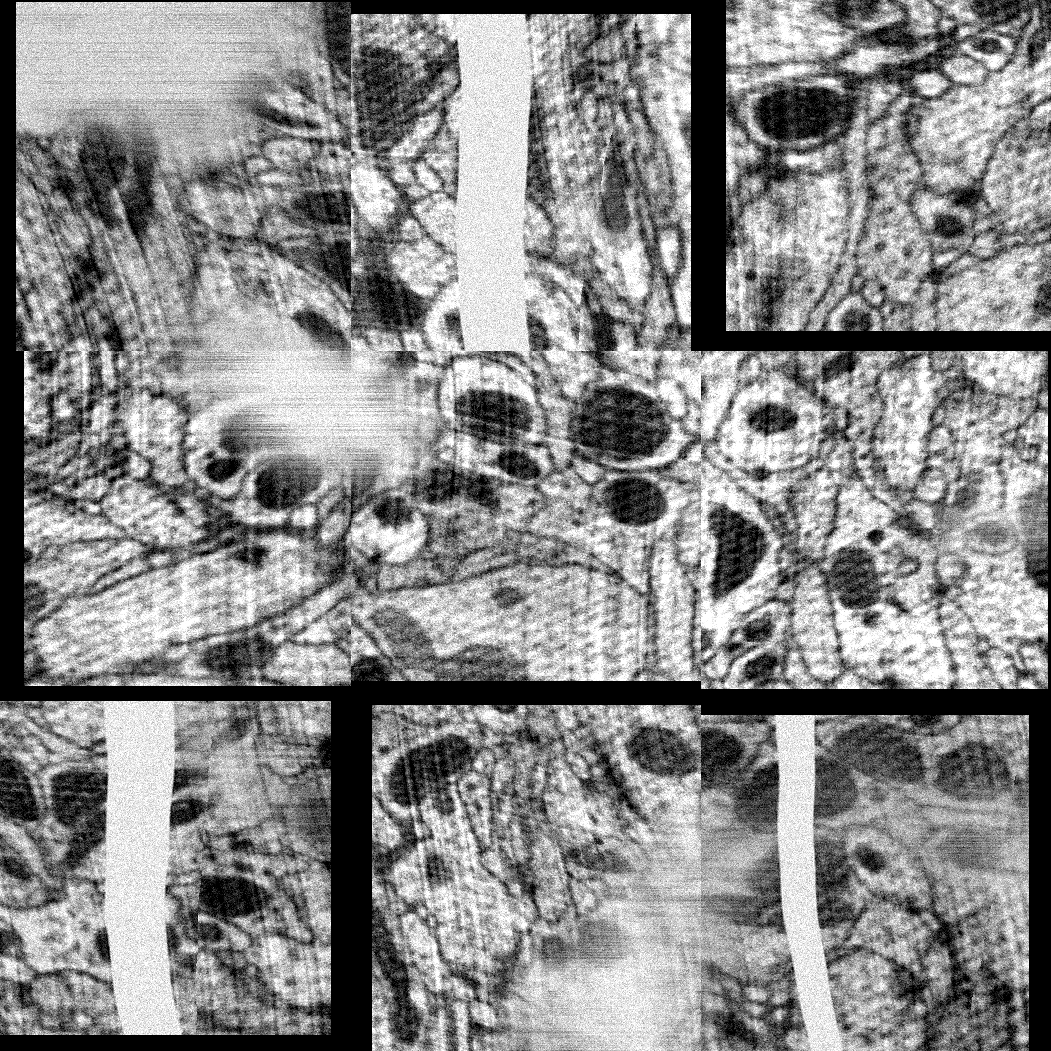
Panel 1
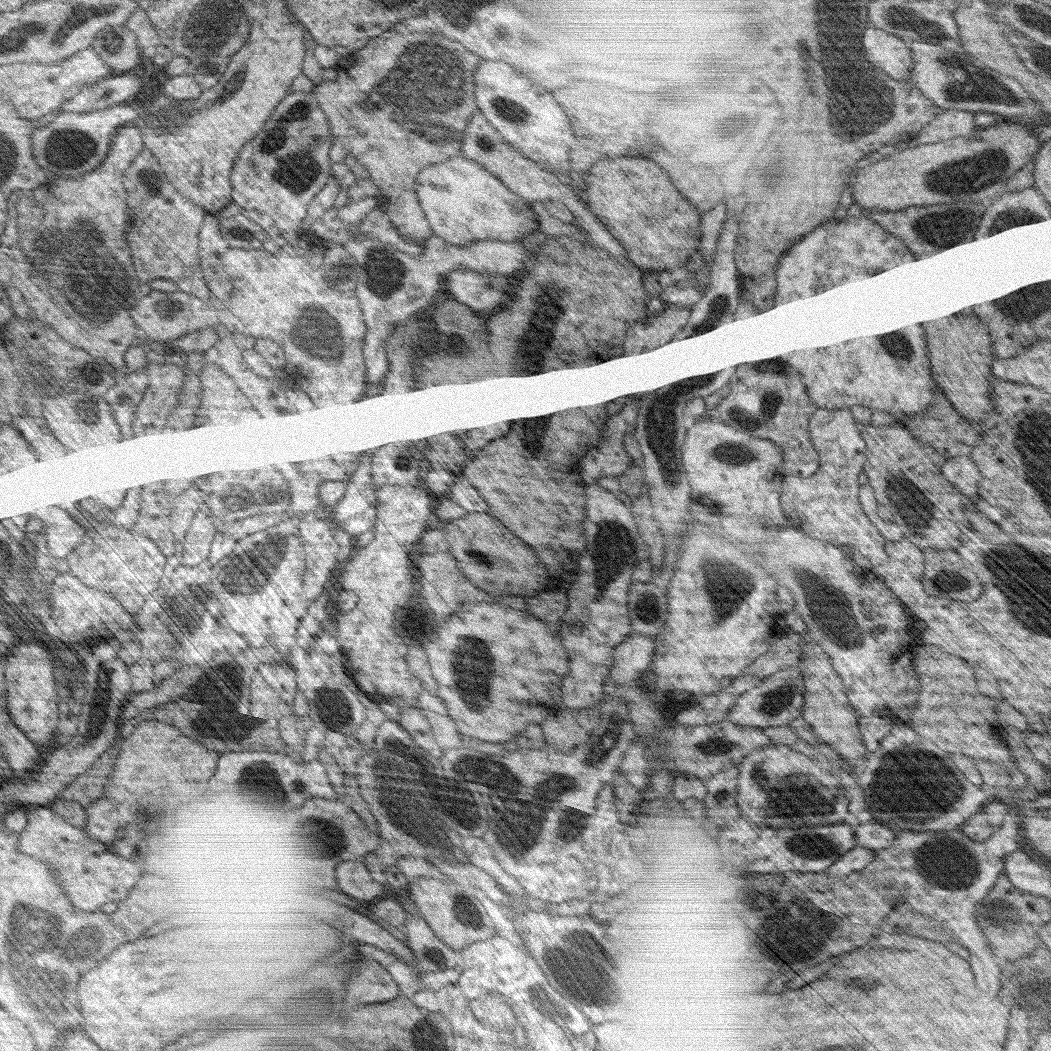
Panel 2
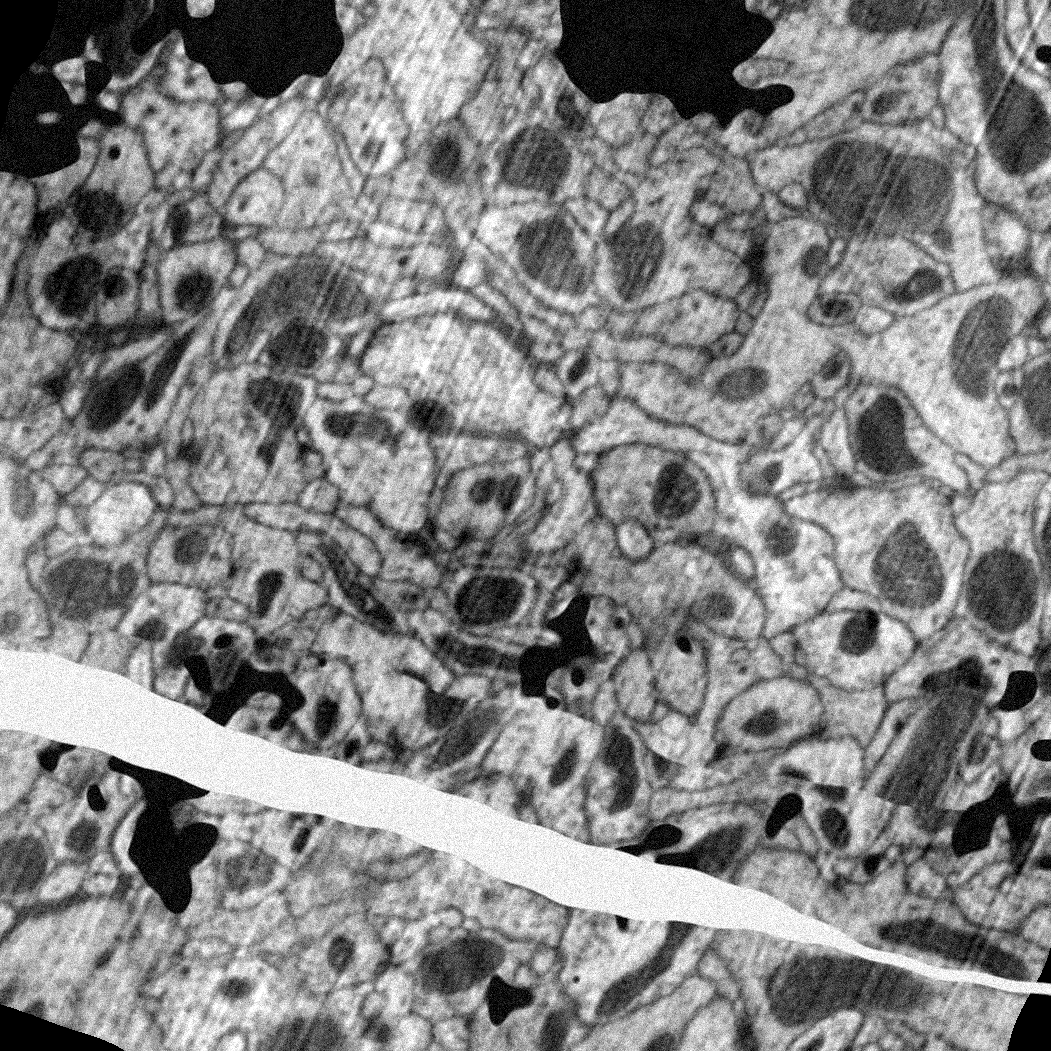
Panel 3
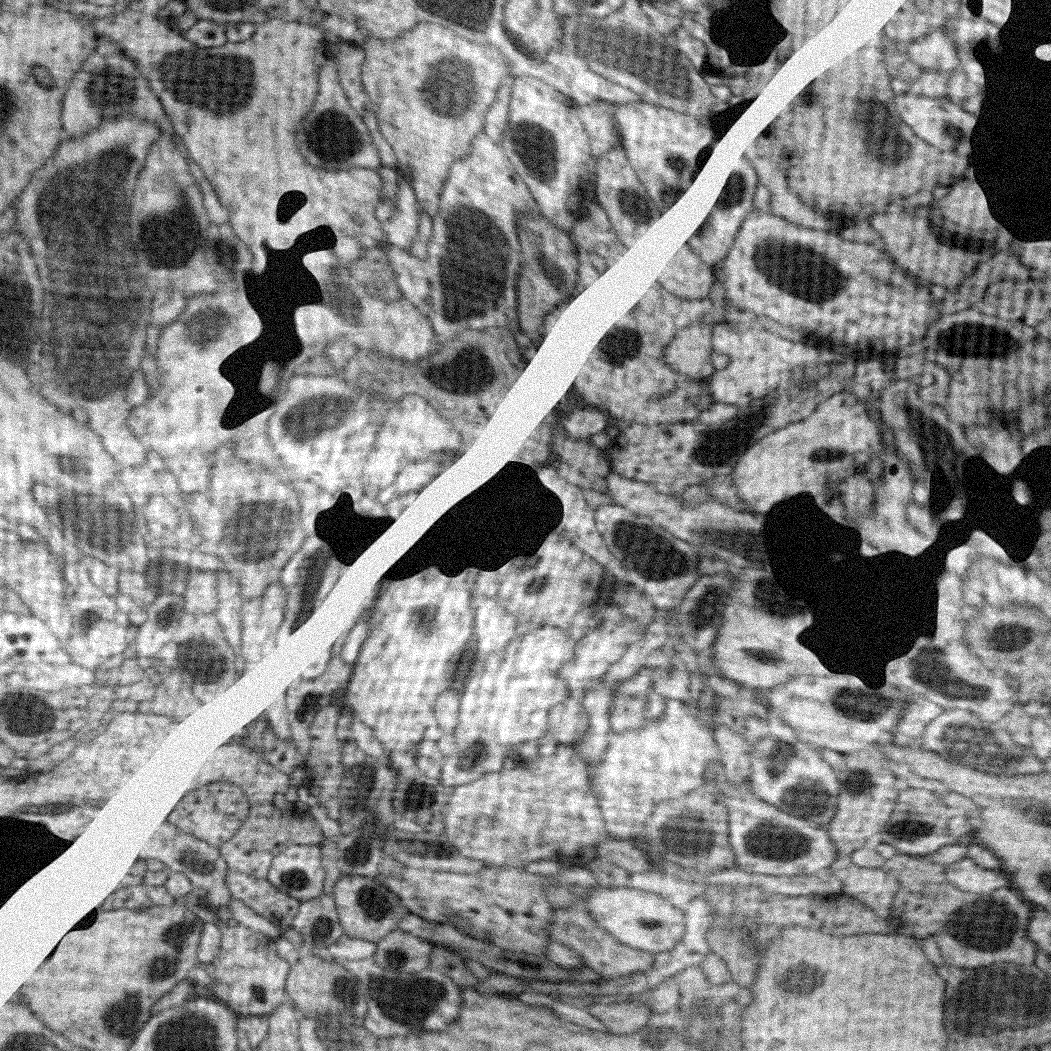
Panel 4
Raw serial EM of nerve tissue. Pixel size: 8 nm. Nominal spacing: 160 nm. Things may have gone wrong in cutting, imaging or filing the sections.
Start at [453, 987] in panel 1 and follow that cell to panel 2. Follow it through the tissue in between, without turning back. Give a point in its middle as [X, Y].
[77, 609]

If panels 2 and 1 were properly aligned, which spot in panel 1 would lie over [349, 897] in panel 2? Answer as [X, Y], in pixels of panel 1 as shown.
[297, 541]

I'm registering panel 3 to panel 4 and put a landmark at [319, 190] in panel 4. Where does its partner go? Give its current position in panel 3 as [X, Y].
[850, 405]

